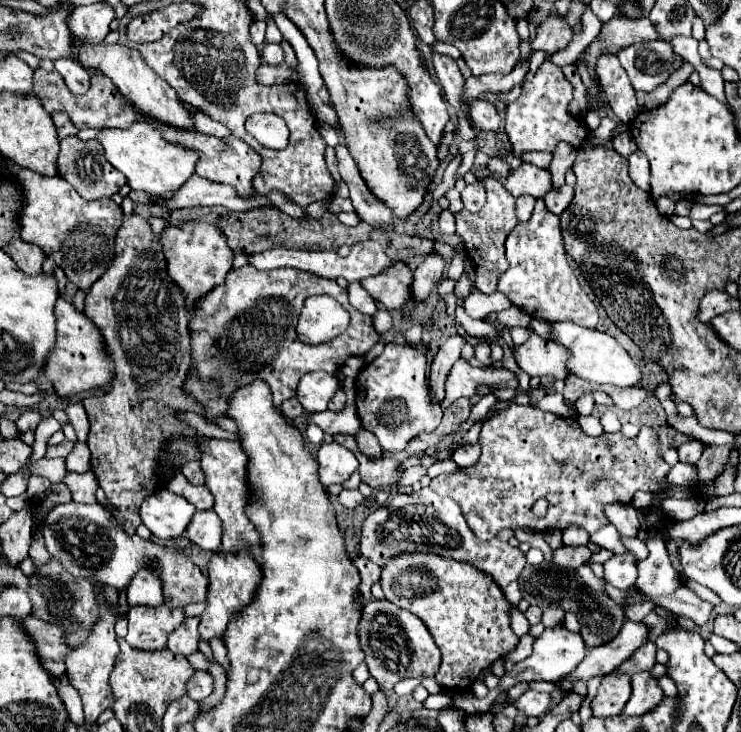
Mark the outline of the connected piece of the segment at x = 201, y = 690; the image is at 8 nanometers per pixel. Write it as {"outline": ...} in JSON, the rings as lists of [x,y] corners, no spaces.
{"outline":[[[196,671],[192,681],[188,681],[188,697],[198,701],[198,703],[204,701],[212,691],[214,691],[214,685],[212,685],[212,675],[210,673]]]}

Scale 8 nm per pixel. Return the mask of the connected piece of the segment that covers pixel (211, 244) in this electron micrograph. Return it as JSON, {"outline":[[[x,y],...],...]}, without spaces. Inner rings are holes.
{"outline":[[[186,223],[182,227],[170,225],[164,229],[160,243],[168,259],[168,273],[186,293],[188,305],[194,305],[204,293],[220,285],[226,273],[232,269],[234,253],[226,245],[226,237],[216,229],[216,225],[206,225],[206,223]]]}

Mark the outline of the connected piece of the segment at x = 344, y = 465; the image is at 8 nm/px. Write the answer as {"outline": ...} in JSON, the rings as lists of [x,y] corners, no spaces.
{"outline":[[[332,441],[322,443],[318,449],[318,475],[324,487],[332,483],[344,483],[358,467],[358,459],[350,449]]]}

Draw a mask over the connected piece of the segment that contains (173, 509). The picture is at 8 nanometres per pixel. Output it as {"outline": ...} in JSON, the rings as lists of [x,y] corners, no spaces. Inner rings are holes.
{"outline":[[[158,489],[142,501],[140,519],[156,537],[176,539],[184,535],[194,511],[196,507],[184,497],[168,489]]]}

